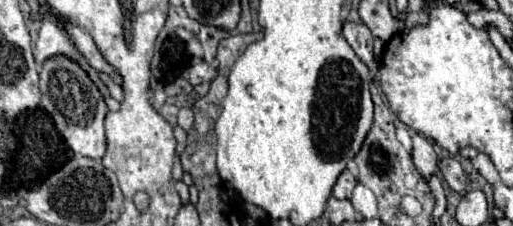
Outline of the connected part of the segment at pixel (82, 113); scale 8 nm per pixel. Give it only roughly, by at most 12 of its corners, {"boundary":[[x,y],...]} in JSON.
{"boundary":[[61,55],[41,69],[43,109],[71,151],[105,155],[109,109]]}

